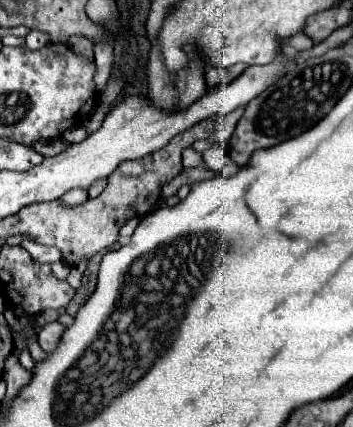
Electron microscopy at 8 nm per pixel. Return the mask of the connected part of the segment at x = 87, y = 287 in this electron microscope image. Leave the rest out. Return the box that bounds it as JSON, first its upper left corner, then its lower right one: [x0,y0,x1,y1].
[67,253,103,315]

